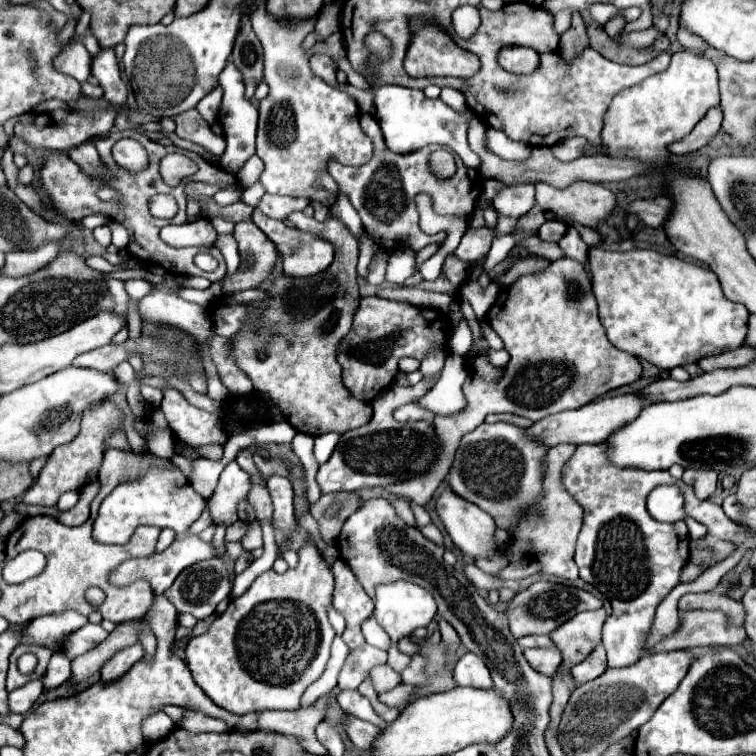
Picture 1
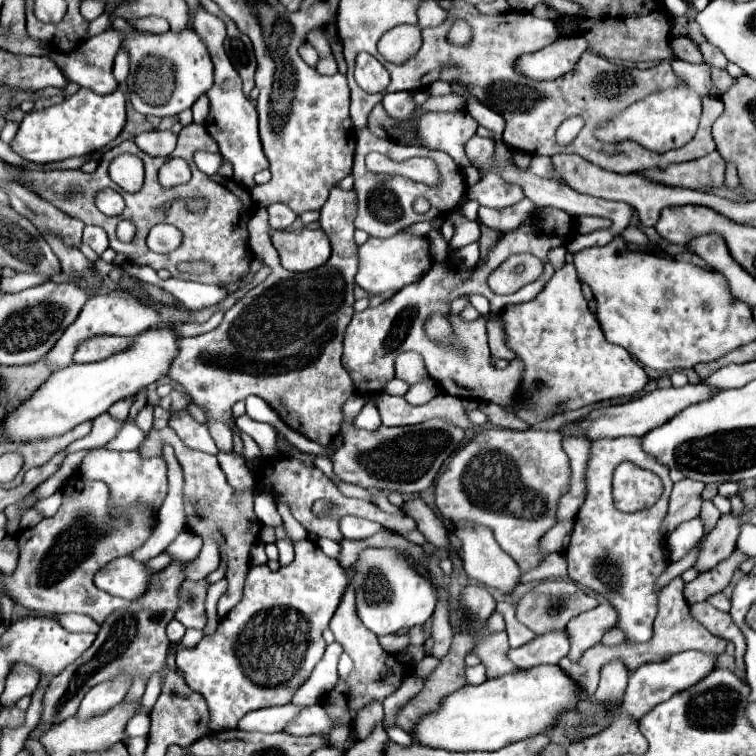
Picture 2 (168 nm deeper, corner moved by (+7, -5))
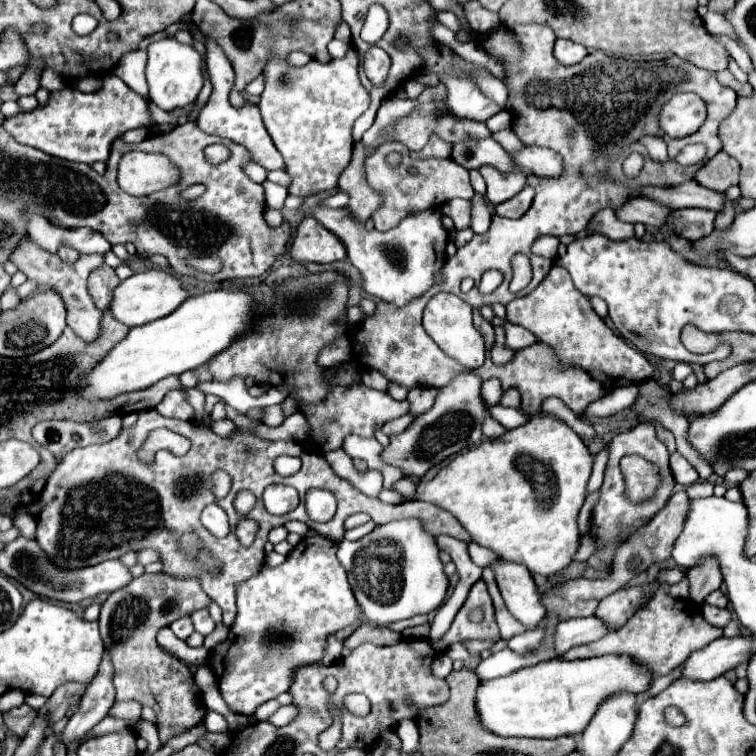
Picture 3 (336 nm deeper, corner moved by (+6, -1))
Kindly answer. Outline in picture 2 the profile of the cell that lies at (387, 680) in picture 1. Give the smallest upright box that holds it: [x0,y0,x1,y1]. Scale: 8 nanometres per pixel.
[353,702,383,740]

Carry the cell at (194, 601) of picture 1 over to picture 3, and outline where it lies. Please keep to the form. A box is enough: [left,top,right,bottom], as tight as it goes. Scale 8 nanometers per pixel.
[192,610,214,636]

